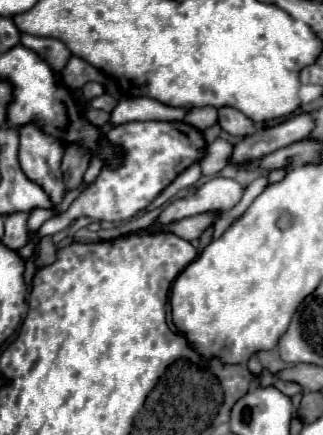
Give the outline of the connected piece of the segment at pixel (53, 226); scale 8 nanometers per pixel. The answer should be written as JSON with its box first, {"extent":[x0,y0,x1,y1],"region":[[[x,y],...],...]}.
{"extent":[18,122,206,260],"region":[[[126,122],[108,132],[108,140],[112,144],[118,144],[126,150],[124,162],[120,168],[110,170],[102,168],[100,176],[94,184],[86,186],[82,194],[74,200],[74,204],[60,216],[50,218],[42,224],[42,228],[36,232],[36,236],[18,250],[22,260],[28,260],[34,254],[34,246],[44,238],[52,236],[64,228],[70,226],[72,220],[80,216],[88,216],[92,220],[108,220],[108,222],[120,222],[136,216],[138,212],[146,210],[146,206],[188,166],[194,162],[200,162],[206,154],[206,140],[202,136],[202,130],[194,128],[186,122]]]}

